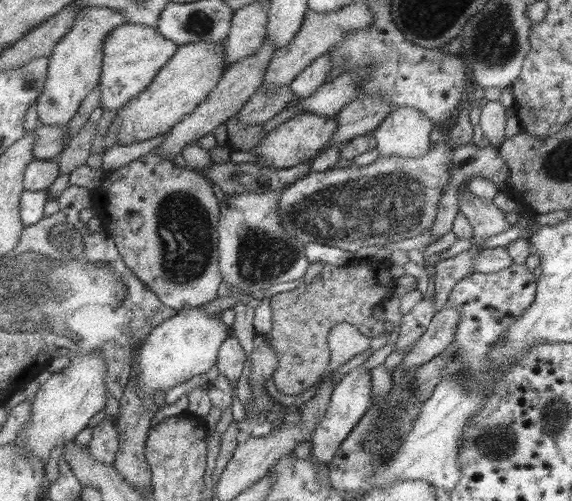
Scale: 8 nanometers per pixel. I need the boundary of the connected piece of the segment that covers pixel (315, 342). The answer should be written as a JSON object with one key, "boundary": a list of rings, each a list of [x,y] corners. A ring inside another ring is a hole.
{"boundary":[[[352,259],[340,267],[327,266],[308,284],[271,296],[271,332],[266,338],[277,358],[271,378],[279,393],[296,396],[321,379],[331,357],[325,347],[327,333],[335,324],[351,324],[370,339],[383,334],[383,323],[373,318],[371,310],[393,290],[394,279],[389,275],[391,266],[390,259]]]}

